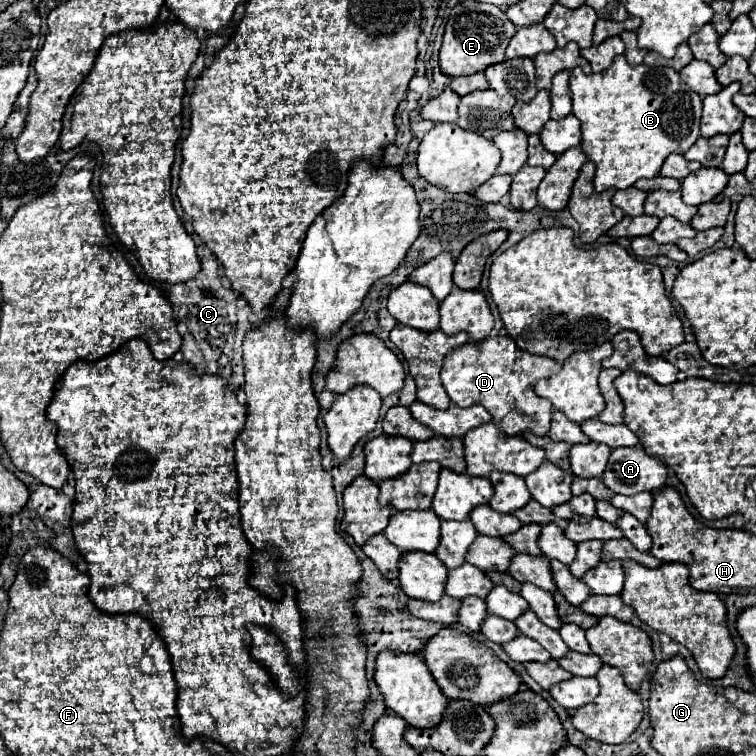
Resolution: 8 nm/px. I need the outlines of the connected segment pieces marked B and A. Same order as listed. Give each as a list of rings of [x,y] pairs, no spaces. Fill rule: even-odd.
[[[624,56],[614,58],[614,64],[598,74],[584,74],[574,68],[570,74],[572,90],[572,114],[582,126],[582,150],[596,164],[594,190],[604,192],[608,188],[628,188],[640,178],[654,178],[660,172],[668,154],[684,154],[700,138],[702,98],[688,90],[678,72],[668,66],[630,66]]]
[[[642,446],[614,448],[608,466],[602,474],[602,482],[616,494],[638,494],[662,488],[668,476],[668,468],[662,460],[652,458]]]

